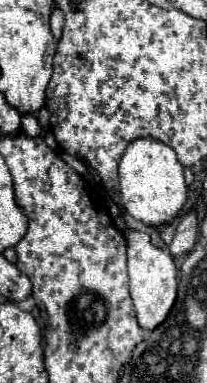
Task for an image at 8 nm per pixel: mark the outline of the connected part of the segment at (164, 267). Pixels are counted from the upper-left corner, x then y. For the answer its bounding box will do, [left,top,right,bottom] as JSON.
[124,228,178,330]

